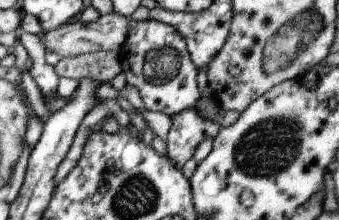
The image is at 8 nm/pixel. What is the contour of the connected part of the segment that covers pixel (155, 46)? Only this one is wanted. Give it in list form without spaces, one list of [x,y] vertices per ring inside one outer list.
[[[154,19],[130,21],[129,35],[120,48],[119,60],[127,84],[139,91],[146,110],[176,116],[193,108],[200,94],[196,87],[196,66],[192,64],[184,39],[169,24]]]

